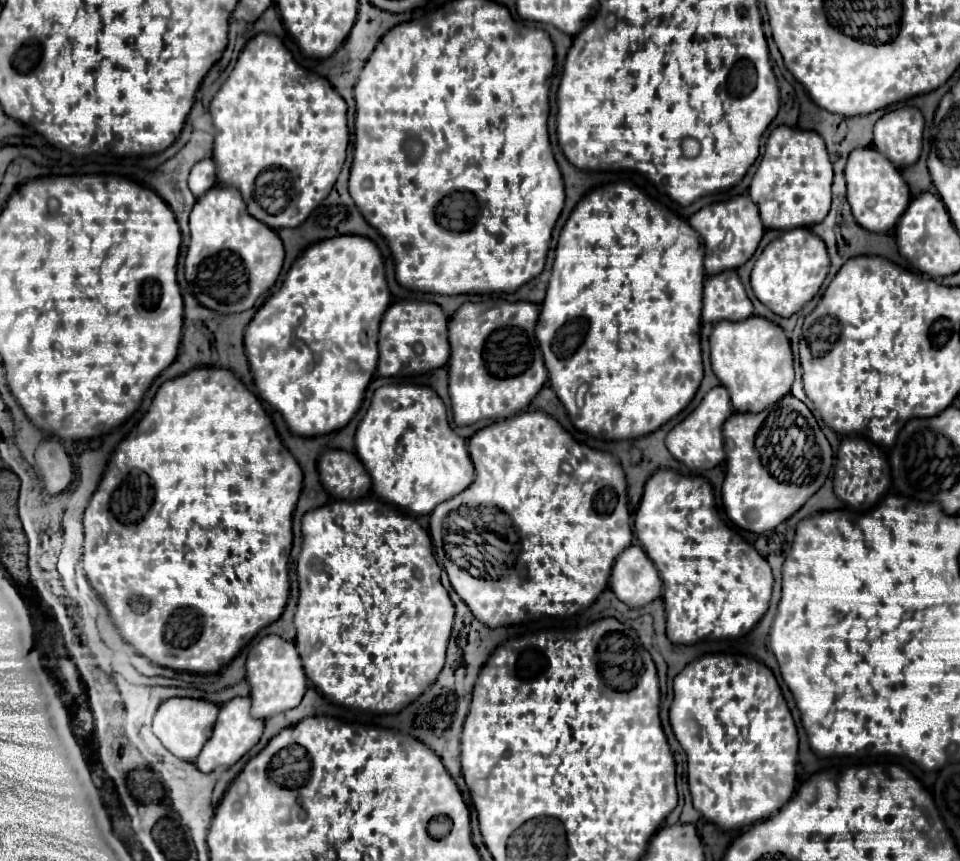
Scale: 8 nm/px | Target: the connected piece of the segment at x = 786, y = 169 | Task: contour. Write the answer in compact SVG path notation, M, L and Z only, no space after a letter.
M778 126L766 142L766 152L750 184L750 198L760 208L760 218L766 228L792 230L820 224L832 200L832 162L824 140L812 130Z

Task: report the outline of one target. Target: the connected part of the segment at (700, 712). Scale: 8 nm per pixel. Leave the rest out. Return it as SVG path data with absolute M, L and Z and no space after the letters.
M702 656L674 678L670 724L688 756L688 786L694 808L722 830L744 828L770 818L792 796L796 786L798 730L772 670L746 656Z

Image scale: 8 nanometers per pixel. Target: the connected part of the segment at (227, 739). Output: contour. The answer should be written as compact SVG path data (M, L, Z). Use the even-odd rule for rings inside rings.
M232 698L230 702L220 706L218 722L214 726L212 738L204 744L202 752L196 758L196 766L200 772L212 772L216 768L230 768L236 764L254 744L258 744L264 732L264 720L256 720L250 716L250 698Z

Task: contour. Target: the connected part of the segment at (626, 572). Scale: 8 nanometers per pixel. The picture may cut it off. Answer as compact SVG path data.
M638 544L628 546L616 558L610 588L630 608L642 608L662 594L658 570Z

